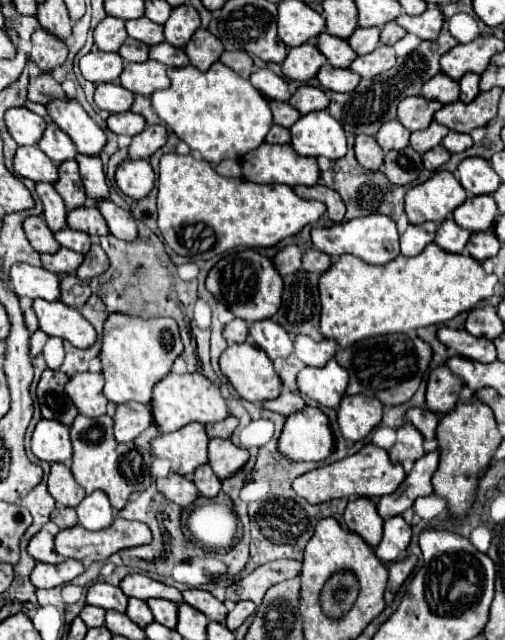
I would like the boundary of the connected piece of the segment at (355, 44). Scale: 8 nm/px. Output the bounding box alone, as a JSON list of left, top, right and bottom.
[349,27,381,55]

